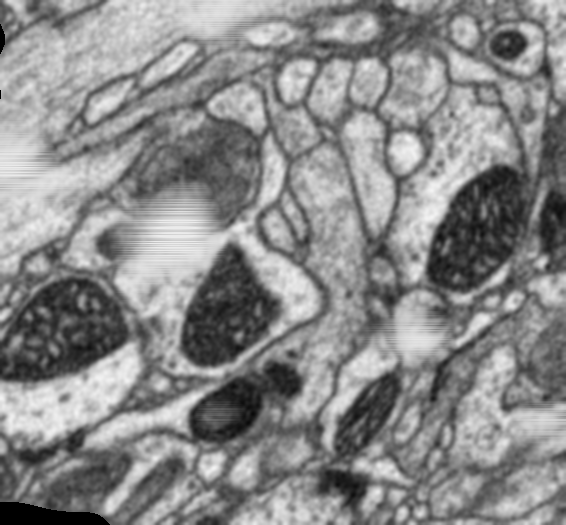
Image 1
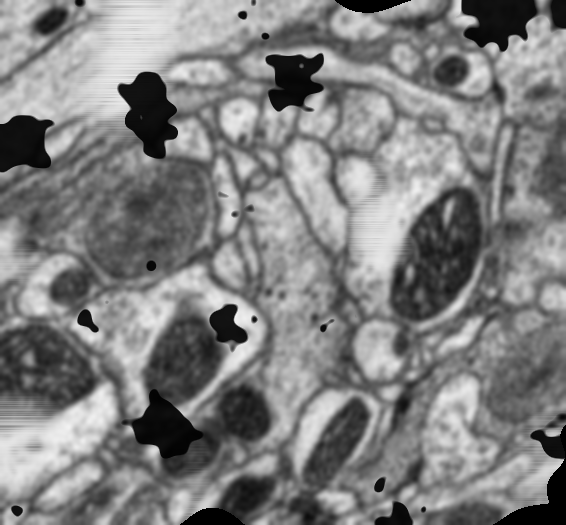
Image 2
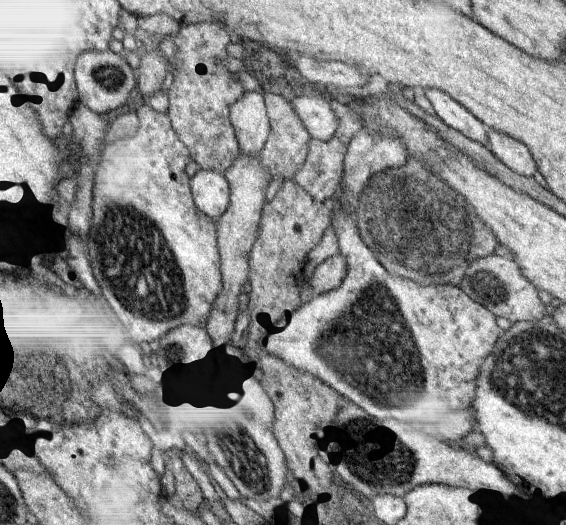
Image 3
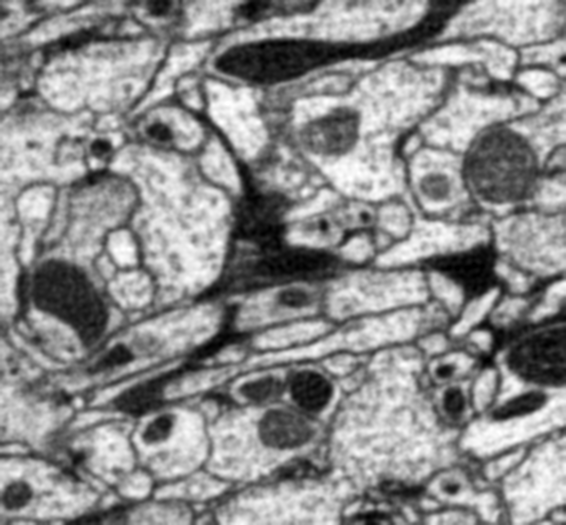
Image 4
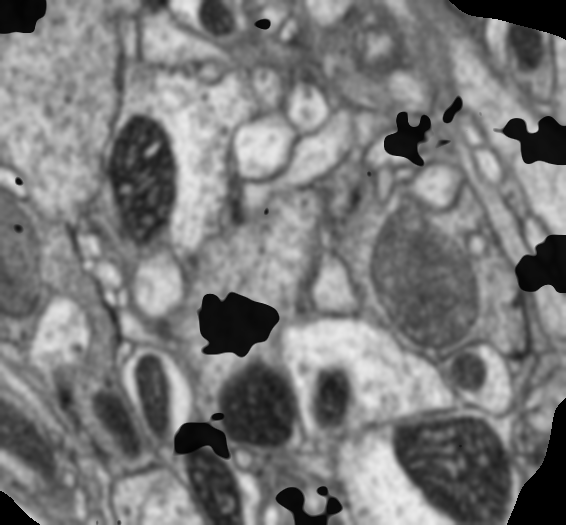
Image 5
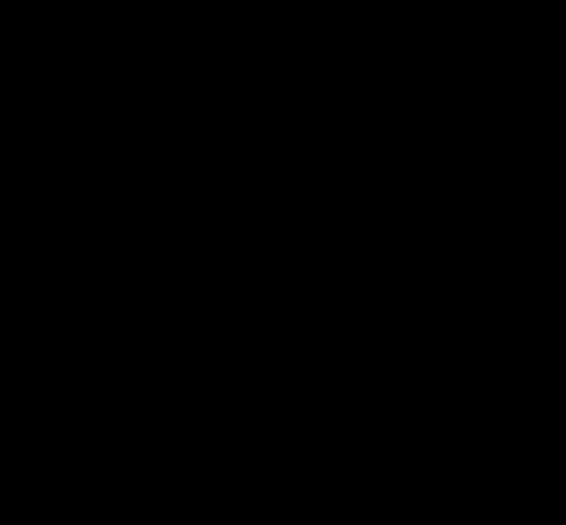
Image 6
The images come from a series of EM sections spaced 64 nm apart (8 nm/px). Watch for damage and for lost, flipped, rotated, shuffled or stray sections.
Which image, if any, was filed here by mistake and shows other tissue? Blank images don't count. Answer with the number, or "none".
4

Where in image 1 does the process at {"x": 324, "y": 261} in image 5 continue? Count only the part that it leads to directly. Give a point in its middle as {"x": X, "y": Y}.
{"x": 276, "y": 232}

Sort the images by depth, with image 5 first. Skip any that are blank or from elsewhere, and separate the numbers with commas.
5, 2, 1, 3

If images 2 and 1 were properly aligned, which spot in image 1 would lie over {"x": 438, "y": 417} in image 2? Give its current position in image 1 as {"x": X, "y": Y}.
{"x": 476, "y": 387}

